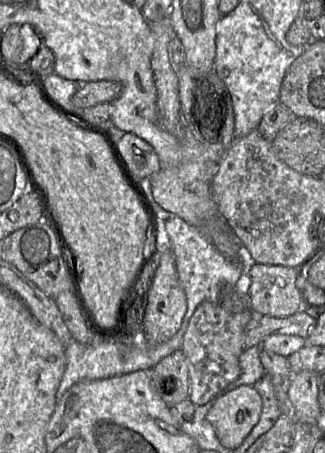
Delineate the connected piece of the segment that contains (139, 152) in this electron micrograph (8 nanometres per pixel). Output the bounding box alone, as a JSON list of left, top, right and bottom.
[118,133,160,183]

